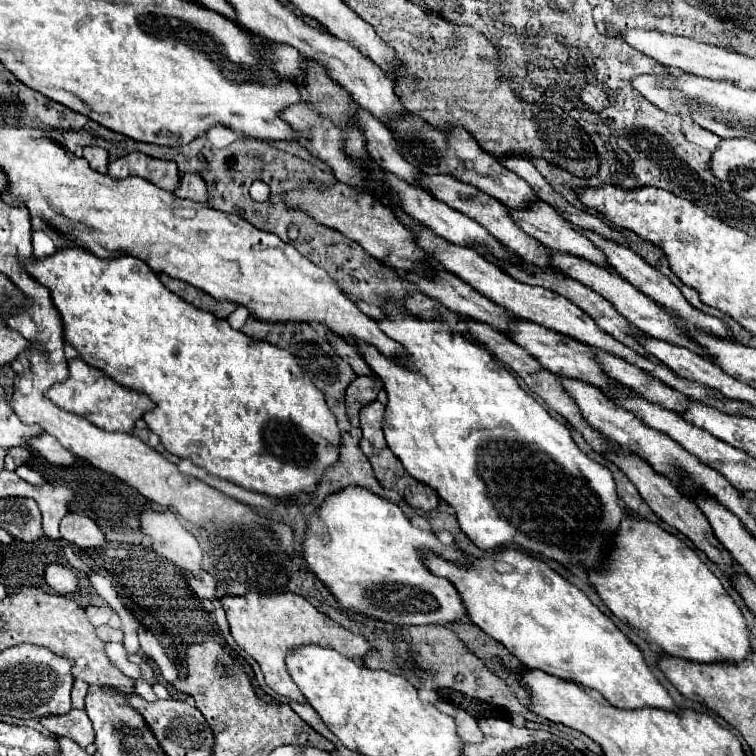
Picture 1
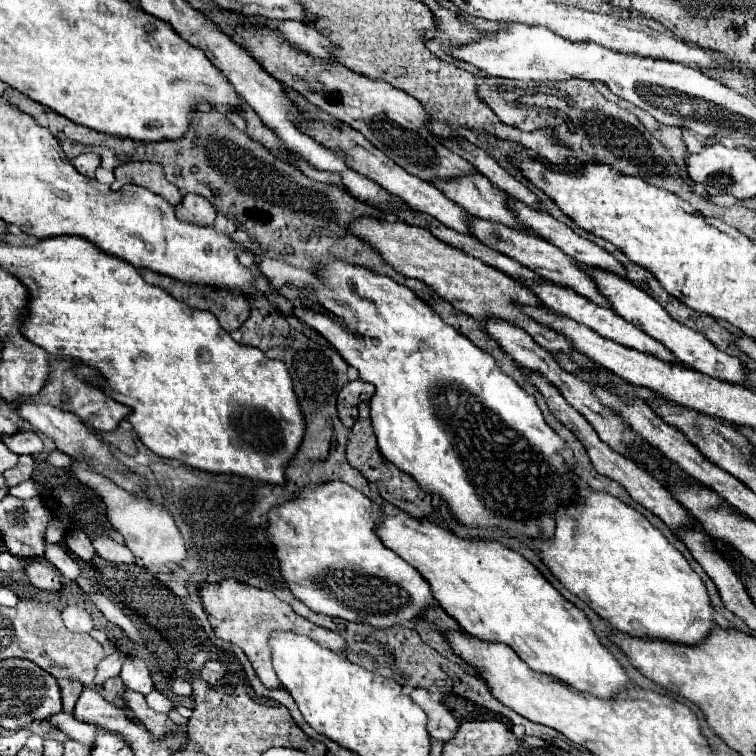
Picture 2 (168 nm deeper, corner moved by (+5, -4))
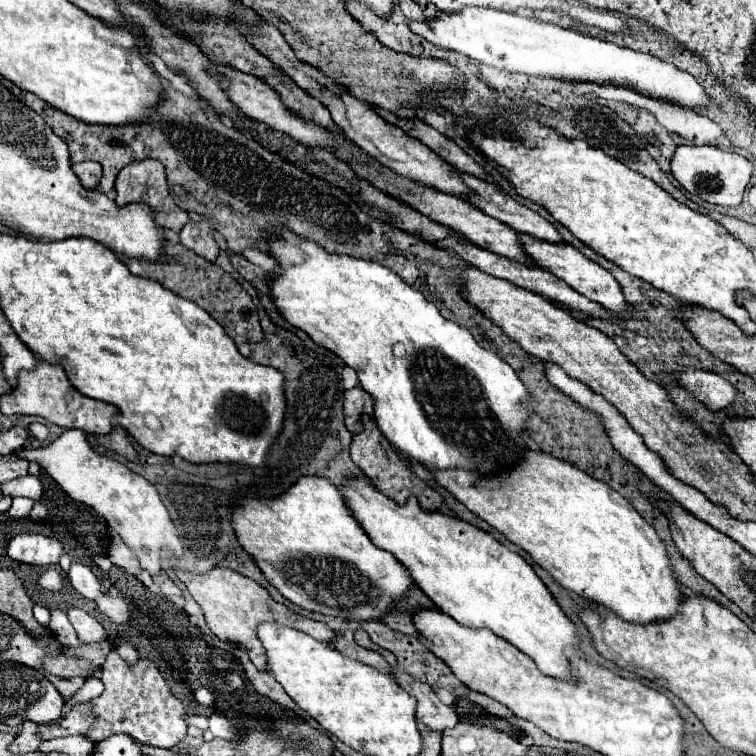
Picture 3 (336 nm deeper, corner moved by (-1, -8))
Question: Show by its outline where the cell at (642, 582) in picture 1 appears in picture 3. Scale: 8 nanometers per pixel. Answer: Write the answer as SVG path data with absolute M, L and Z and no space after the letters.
M525 448L525 452L521 454L521 460L511 466L511 468L505 468L503 472L495 474L495 476L479 476L477 472L469 472L469 470L463 470L463 468L453 468L453 470L431 470L427 468L439 486L443 486L445 490L449 490L461 504L465 504L473 514L477 514L481 520L485 520L489 526L493 526L495 530L499 530L509 542L513 542L515 546L523 548L533 560L535 564L539 564L541 568L545 568L563 588L579 594L581 598L589 600L589 602L595 602L599 606L605 606L609 610L613 610L617 616L621 616L623 620L627 622L635 622L635 624L647 624L647 622L655 622L655 620L665 620L669 616L673 616L681 604L681 598L683 598L683 592L681 592L681 584L675 580L675 574L671 570L671 564L669 564L669 558L665 554L665 544L661 542L661 538L657 536L657 532L653 530L653 526L649 526L641 516L639 512L619 494L615 492L609 484L601 482L601 480L595 480L593 476L585 474L583 470L579 470L577 466L565 462L565 460L559 460L551 454L545 454L545 452L539 452L539 450L531 450L531 448Z

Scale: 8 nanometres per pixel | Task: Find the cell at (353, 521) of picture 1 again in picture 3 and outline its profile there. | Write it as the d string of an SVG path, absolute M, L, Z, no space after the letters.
M301 476L301 480L275 498L243 496L241 504L231 510L231 524L241 548L253 558L257 568L261 568L269 584L289 602L311 612L349 620L379 620L413 584L407 570L389 552L371 544L369 536L347 510L341 490L319 476Z

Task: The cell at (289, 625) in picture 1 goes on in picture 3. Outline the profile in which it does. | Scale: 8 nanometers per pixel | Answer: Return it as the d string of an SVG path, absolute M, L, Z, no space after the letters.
M213 566L207 574L191 574L191 572L175 572L177 578L187 586L189 594L195 598L195 602L201 606L203 614L205 614L205 622L209 626L209 630L223 642L233 642L239 648L243 648L249 656L249 660L261 668L267 670L267 660L265 660L265 650L261 648L261 642L257 640L257 624L259 622L277 622L277 624L285 624L291 628L297 628L313 638L317 638L319 642L331 642L335 632L329 630L323 622L305 618L295 614L293 610L289 610L287 606L275 602L265 588L261 588L255 580L249 580L247 576L241 576L229 568L221 568L221 566Z

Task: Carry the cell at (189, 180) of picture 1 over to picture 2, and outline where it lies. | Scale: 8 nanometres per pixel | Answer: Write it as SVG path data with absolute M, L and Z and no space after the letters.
M185 194L183 200L175 206L175 214L181 220L205 226L213 226L215 220L215 208L199 194Z

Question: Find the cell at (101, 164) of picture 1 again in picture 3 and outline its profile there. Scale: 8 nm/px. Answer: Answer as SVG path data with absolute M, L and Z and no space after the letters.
M79 162L79 164L73 164L71 168L77 174L83 188L93 190L101 180L103 170L101 170L101 164L97 164L97 162Z

